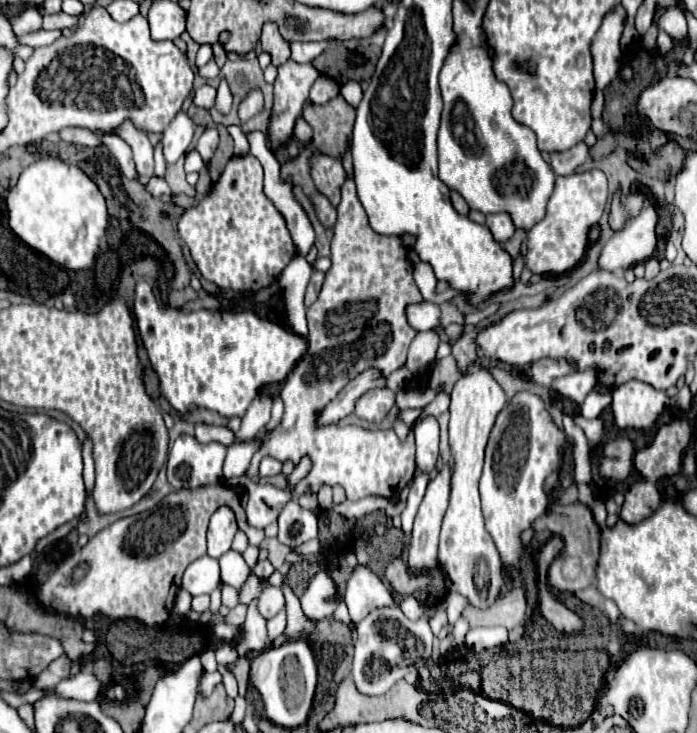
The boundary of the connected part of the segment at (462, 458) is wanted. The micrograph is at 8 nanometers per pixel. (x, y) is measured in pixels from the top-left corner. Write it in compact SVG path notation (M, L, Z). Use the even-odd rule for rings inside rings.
M477 361L469 363L467 371L453 385L451 391L451 421L449 421L449 443L453 455L453 477L451 477L451 501L441 525L439 541L439 563L447 571L451 589L469 597L471 605L485 609L493 605L501 593L501 557L499 551L485 529L485 519L481 511L479 497L479 477L483 469L483 451L489 439L489 431L495 423L495 415L503 409L505 391L493 379L491 371ZM477 577L485 577L485 587L477 585Z

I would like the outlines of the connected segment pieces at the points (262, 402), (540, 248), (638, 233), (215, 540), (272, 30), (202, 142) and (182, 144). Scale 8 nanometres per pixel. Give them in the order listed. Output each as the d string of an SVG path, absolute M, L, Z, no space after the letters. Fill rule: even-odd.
M261 395L253 401L253 405L247 409L247 415L243 417L241 429L237 431L237 439L249 439L259 433L271 419L271 407L273 407L273 397L271 395Z
M583 171L557 177L555 191L547 205L547 215L527 233L527 267L533 273L571 271L587 251L587 233L603 215L607 201L607 177L603 171Z
M643 207L643 211L617 231L599 255L599 269L619 271L643 263L655 253L657 247L657 213Z
M221 507L219 511L215 511L207 531L207 547L209 547L207 555L219 559L223 553L227 553L231 549L235 533L237 533L237 523L231 509Z
M265 23L261 31L261 45L263 51L271 53L273 65L283 65L289 61L291 51L289 51L289 41L285 41L279 33L279 27L275 23Z
M205 131L205 133L199 137L195 149L199 151L199 155L203 157L205 163L213 157L213 153L215 153L215 149L217 149L217 143L219 143L217 131Z
M179 111L167 131L163 131L163 155L167 163L175 163L179 157L185 155L185 151L191 145L195 131L195 123L185 111Z

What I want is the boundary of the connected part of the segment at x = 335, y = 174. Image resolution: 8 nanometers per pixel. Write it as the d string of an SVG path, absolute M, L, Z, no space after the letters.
M315 153L311 159L311 173L317 189L325 197L329 197L333 205L337 205L341 199L341 185L345 183L345 177L347 177L341 161L335 157Z

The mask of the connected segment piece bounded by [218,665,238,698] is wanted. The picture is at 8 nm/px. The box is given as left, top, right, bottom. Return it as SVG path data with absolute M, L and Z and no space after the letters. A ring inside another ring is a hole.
M218 665L218 671L222 674L222 683L226 689L227 695L231 698L236 698L238 696L238 683L235 676L224 665Z

